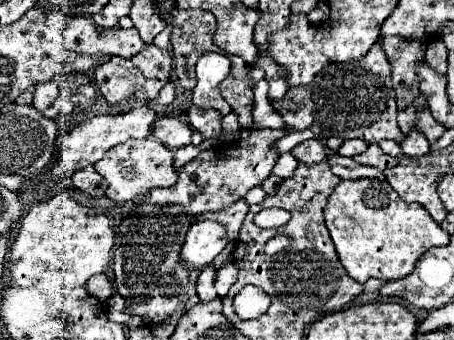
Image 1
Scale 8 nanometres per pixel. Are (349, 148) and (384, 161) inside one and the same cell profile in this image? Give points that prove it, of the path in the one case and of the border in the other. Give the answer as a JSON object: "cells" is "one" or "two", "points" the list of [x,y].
{"cells":"two","points":[[354,158],[357,155],[364,153],[368,149],[368,144]]}

